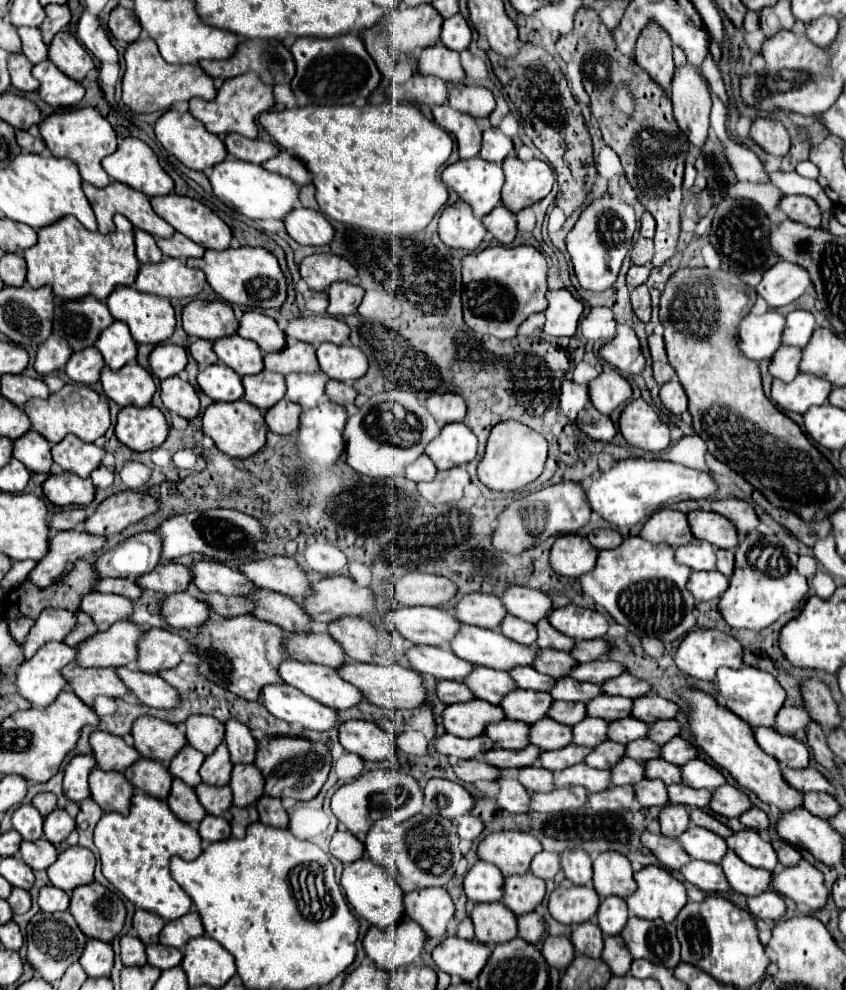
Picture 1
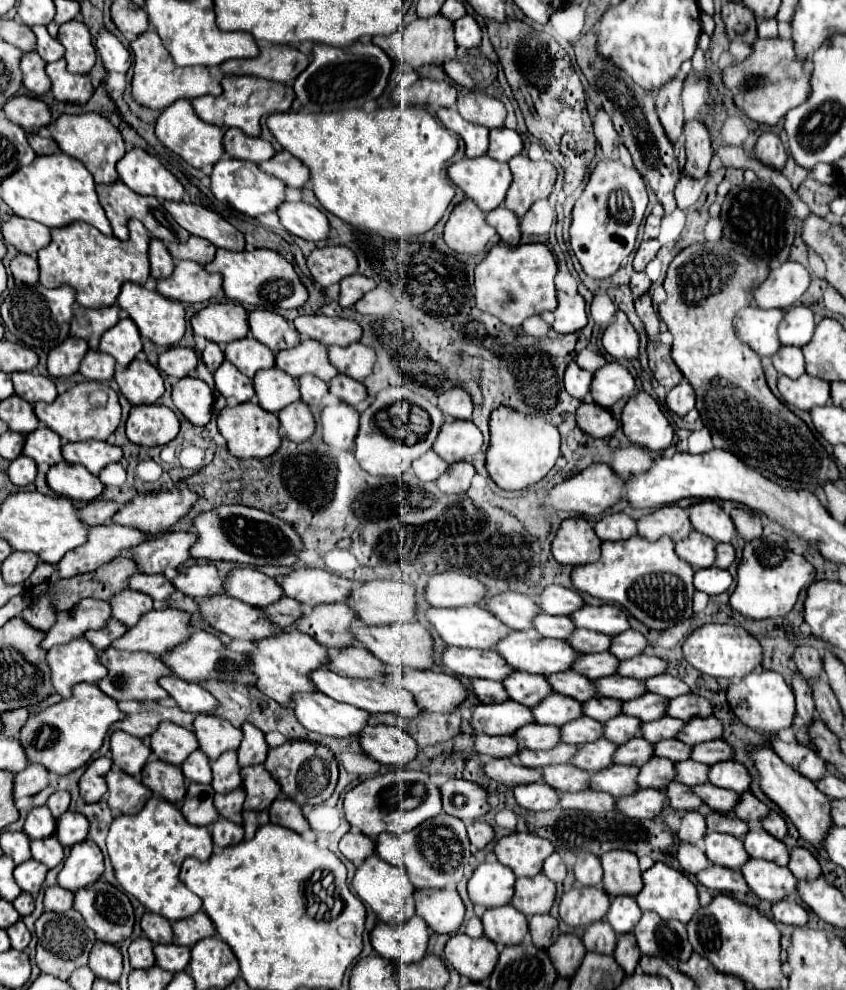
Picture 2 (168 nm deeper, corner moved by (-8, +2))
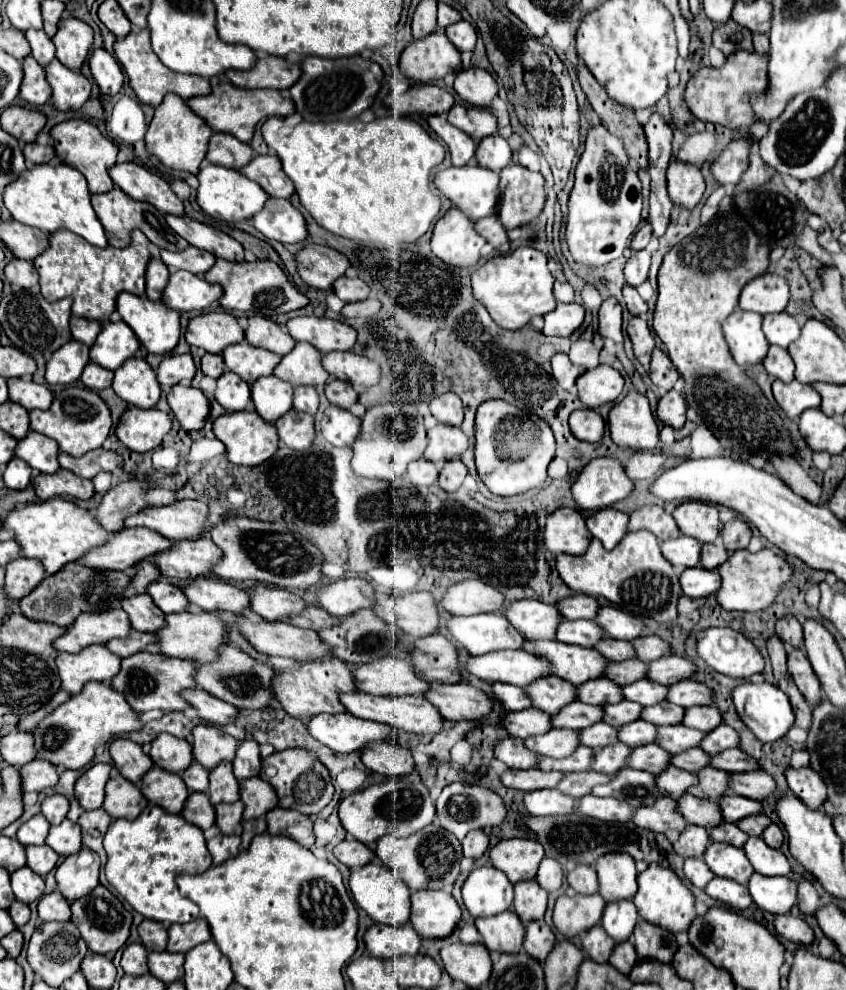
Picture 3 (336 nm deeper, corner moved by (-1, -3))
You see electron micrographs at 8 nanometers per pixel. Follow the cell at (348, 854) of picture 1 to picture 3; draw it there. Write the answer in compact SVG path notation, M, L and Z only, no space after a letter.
M343 840L333 850L335 858L343 862L347 868L359 868L363 864L369 864L375 858L375 852L369 850L365 844L357 840Z

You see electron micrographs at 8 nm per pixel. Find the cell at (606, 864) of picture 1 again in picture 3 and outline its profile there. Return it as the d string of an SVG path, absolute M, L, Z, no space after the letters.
M611 852L595 862L599 876L599 894L607 902L633 898L637 892L637 868L631 854Z

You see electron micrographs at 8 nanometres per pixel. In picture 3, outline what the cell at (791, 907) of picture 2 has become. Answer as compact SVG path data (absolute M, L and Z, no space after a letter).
M781 914L775 918L775 930L779 936L783 936L789 942L795 942L799 946L813 944L813 930L807 926L803 918L795 918L791 914Z

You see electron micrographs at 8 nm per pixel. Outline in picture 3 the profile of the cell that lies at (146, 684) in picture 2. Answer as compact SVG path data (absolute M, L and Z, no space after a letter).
M137 652L129 658L123 658L121 672L111 680L111 686L119 692L125 694L127 702L133 706L137 712L145 710L185 710L189 702L181 698L181 690L195 688L195 672L197 672L197 662L189 660L179 660L179 658L161 658L157 652Z

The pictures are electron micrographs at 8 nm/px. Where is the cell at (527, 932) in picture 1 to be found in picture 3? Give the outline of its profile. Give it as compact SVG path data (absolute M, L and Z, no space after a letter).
M543 920L529 922L527 934L525 934L525 944L523 944L523 948L529 956L537 958L539 962L545 962L547 954L553 950L553 944L555 944L555 934Z

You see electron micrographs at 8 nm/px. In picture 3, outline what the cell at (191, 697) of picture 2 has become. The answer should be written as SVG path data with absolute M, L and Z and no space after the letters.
M193 688L193 690L185 690L183 698L199 710L199 716L211 724L225 724L225 722L233 722L233 718L237 718L239 708L235 708L229 702L223 702L215 696L211 696L209 692L205 692L203 688Z

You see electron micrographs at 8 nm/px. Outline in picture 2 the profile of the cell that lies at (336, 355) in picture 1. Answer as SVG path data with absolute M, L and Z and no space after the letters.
M352 343L348 347L332 345L332 347L328 347L328 357L330 357L330 363L340 373L344 373L356 381L364 381L372 373L372 367L376 363L374 349L366 347L362 343Z

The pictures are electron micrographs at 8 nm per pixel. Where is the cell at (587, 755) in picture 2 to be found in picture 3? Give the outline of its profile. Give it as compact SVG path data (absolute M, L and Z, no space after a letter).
M617 742L613 746L605 746L597 750L593 756L593 770L603 772L603 774L617 774L617 770L623 770L627 766L627 756L633 752L631 746L625 746L623 742Z

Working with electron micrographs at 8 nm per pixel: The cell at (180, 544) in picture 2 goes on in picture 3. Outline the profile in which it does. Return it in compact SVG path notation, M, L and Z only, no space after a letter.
M211 538L181 540L167 552L153 556L153 562L161 568L163 576L191 580L213 574L213 562L221 560L221 550Z

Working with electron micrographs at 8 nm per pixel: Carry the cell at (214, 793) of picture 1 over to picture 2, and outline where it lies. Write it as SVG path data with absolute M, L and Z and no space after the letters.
M238 787L232 793L224 793L224 795L216 793L214 795L216 811L224 819L230 819L234 823L242 823L242 803L244 803L244 789L242 787Z

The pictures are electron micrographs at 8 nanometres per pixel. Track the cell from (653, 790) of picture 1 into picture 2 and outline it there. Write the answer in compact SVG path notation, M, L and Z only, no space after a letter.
M668 783L666 787L666 797L670 801L670 807L672 809L684 809L684 811L690 811L690 809L698 809L702 805L702 799L698 799L690 787L682 785L682 783Z

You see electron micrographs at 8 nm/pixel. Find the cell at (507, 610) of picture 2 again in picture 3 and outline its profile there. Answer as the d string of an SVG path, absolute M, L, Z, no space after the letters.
M519 600L503 612L511 626L527 640L555 640L557 626L563 622L557 606L539 600Z

